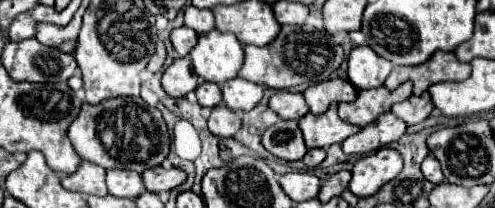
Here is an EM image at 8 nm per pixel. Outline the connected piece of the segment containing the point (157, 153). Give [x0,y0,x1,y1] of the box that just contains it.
[69,97,169,173]

